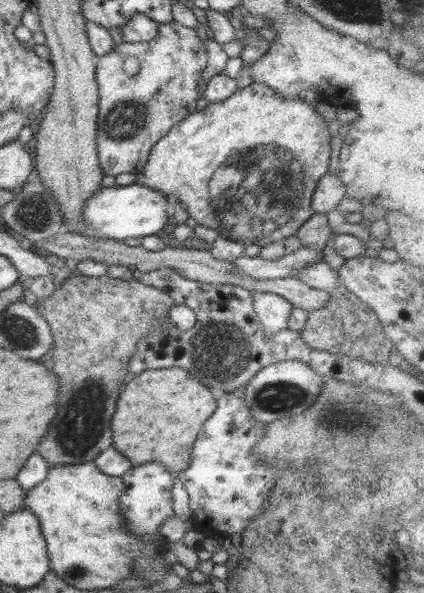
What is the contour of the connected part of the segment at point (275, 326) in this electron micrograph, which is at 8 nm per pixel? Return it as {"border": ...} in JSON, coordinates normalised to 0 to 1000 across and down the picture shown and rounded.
{"border":[[[590,492],[597,526],[618,546],[623,567],[651,563],[677,553],[689,516],[679,506],[642,492]]]}

